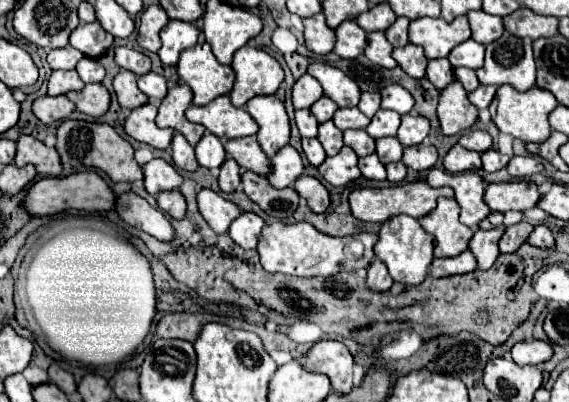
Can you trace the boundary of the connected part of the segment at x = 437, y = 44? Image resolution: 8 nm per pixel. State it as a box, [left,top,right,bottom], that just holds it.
[409,16,471,58]

